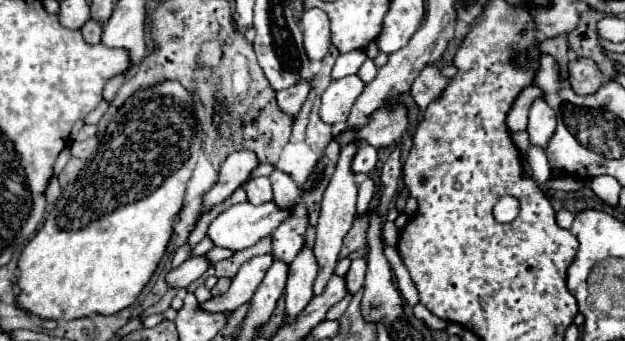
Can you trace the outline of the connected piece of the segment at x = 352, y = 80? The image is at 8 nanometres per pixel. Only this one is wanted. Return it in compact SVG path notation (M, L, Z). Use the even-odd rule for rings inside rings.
M347 75L343 79L331 81L331 85L325 89L321 97L321 109L319 115L327 125L335 125L339 121L347 121L349 111L363 91L365 83L359 79L359 75Z

